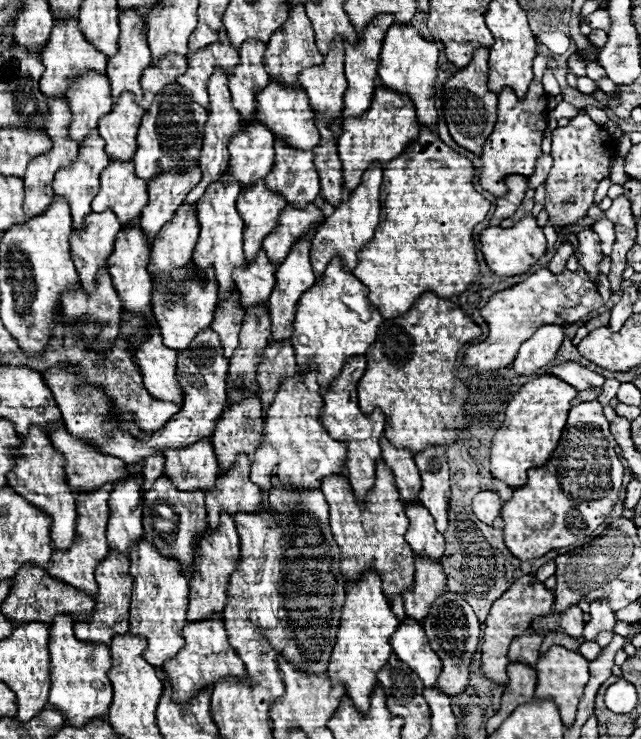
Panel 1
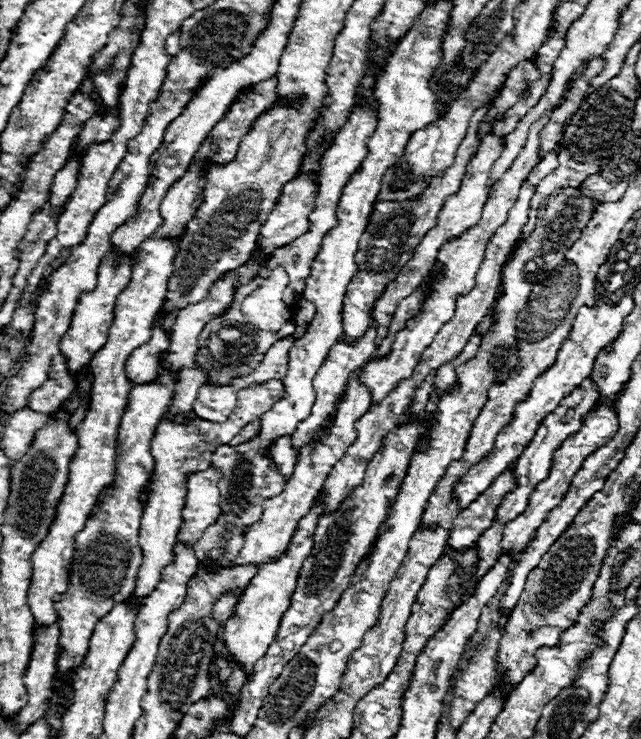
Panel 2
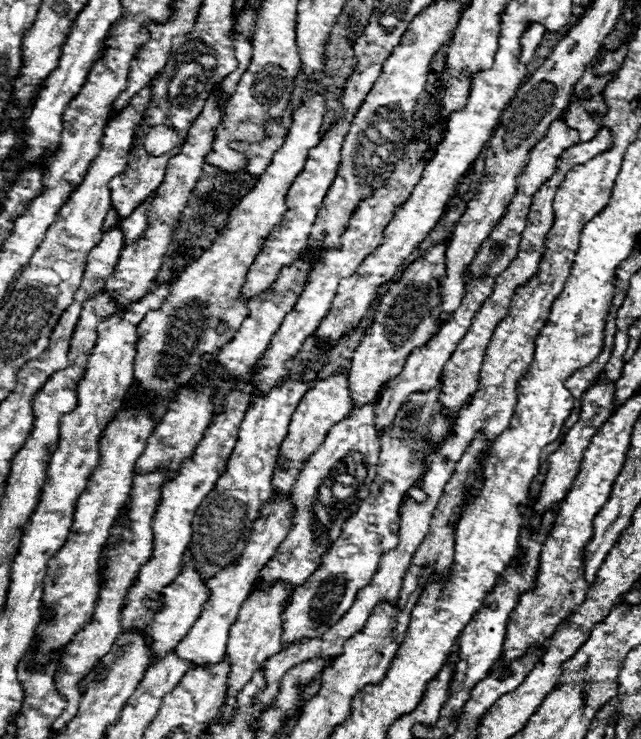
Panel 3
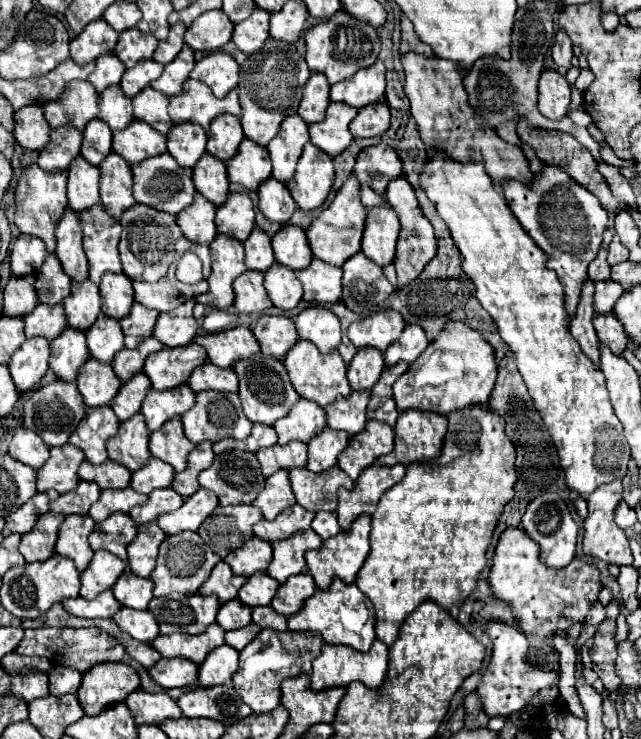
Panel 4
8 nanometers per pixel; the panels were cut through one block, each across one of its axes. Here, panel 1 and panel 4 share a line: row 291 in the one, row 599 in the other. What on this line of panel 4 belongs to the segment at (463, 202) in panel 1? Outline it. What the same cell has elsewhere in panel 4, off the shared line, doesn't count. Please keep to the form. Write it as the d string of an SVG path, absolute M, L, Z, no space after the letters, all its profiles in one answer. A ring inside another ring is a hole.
M464 408L456 416L448 416L448 434L442 454L432 466L410 464L406 476L392 490L384 492L376 512L372 514L370 554L362 564L356 584L368 596L376 614L376 638L392 646L400 634L400 626L422 602L432 600L442 610L462 606L476 590L478 576L486 566L486 548L506 502L514 496L516 484L516 448L504 434L504 420L488 408Z

